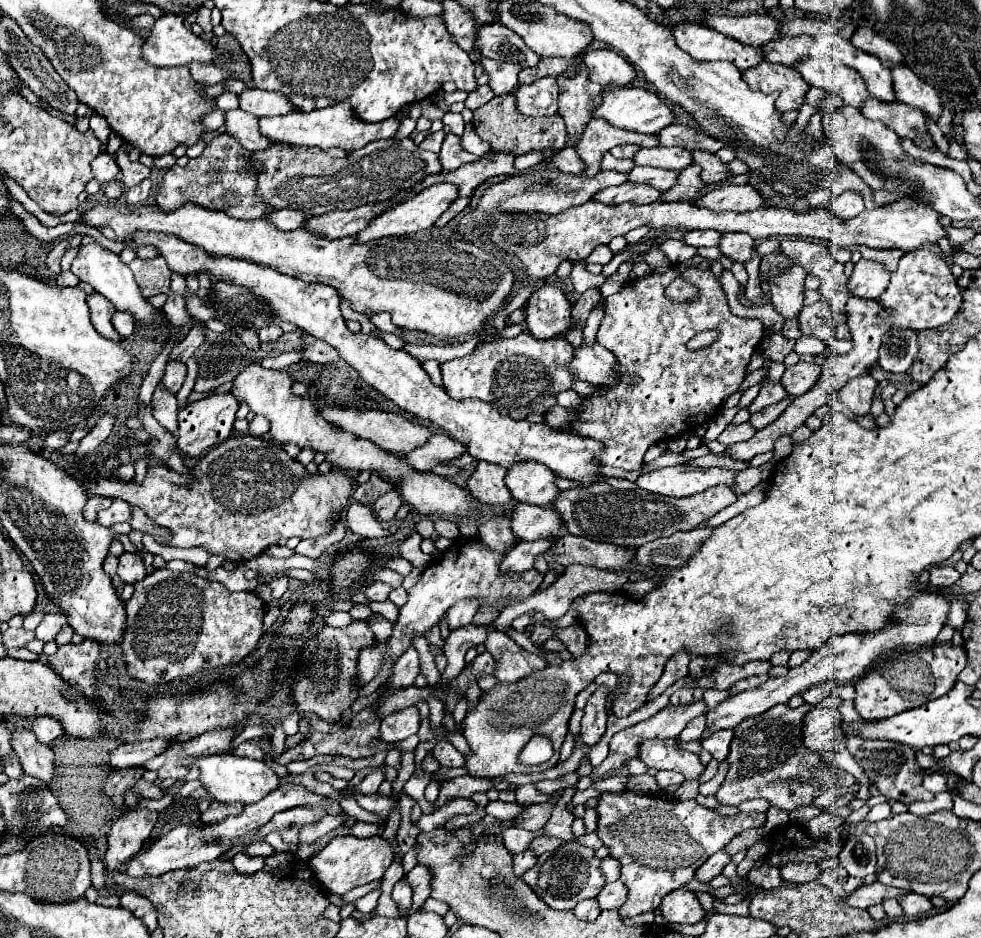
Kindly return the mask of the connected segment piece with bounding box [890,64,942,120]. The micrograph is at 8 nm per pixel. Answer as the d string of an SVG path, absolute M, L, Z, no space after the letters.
M894 64L892 68L892 78L894 78L894 92L896 100L910 104L914 108L930 112L934 120L940 118L942 112L942 100L940 94L934 86L926 84L922 78L918 78L906 64Z

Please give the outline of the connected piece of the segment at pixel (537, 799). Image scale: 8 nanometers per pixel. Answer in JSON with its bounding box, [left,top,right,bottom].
[514,784,550,804]

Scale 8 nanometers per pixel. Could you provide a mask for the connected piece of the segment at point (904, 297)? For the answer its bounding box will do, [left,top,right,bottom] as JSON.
[880,250,962,330]

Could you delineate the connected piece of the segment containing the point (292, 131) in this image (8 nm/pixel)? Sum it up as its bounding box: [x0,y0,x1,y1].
[258,104,398,152]

